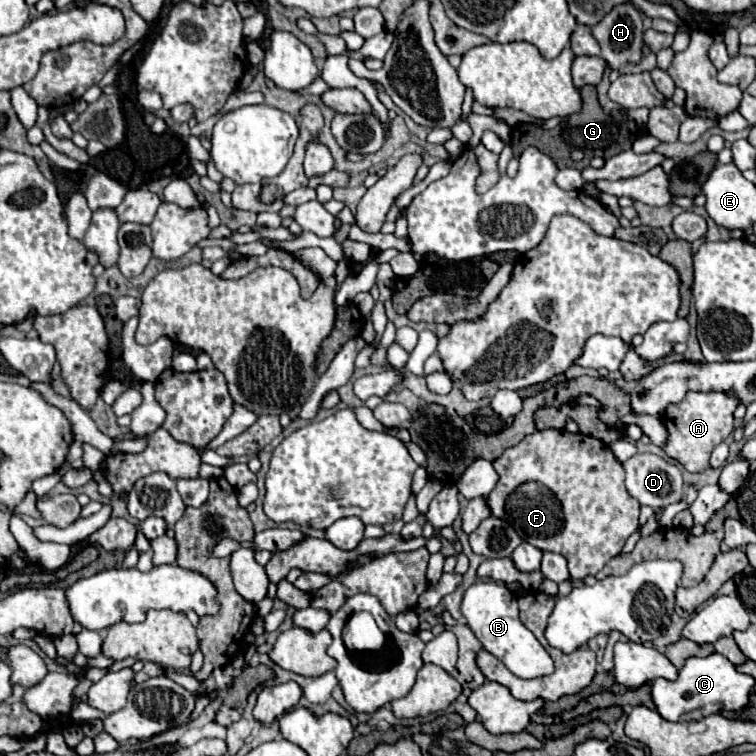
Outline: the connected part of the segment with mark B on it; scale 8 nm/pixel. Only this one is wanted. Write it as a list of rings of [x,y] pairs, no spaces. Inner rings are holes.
[[[475,582],[467,588],[461,612],[467,618],[469,628],[483,644],[487,652],[491,652],[497,660],[501,660],[515,676],[519,678],[541,678],[553,672],[553,660],[545,652],[545,648],[537,642],[531,630],[527,630],[519,620],[517,596],[501,582]]]

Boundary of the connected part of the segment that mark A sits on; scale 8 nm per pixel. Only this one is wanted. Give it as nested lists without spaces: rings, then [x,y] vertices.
[[[687,392],[687,396],[679,404],[667,406],[661,414],[661,420],[669,432],[665,452],[673,460],[685,466],[689,472],[703,472],[709,468],[709,456],[717,444],[721,444],[733,432],[733,410],[737,408],[737,400],[723,392]]]

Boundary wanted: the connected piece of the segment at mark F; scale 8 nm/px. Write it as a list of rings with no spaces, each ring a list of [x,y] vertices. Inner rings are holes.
[[[537,430],[495,458],[493,468],[499,474],[499,482],[491,494],[485,496],[485,500],[489,500],[491,516],[509,522],[523,542],[567,558],[569,574],[575,580],[595,576],[621,552],[625,540],[639,528],[639,504],[625,492],[623,464],[605,442],[593,436],[571,434],[567,430]]]

